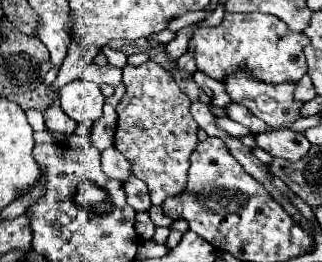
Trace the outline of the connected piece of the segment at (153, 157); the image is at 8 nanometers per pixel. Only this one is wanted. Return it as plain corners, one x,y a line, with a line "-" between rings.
147,61
141,67
123,67
123,83
127,87
125,97
117,105
117,131
115,131
115,147
121,149
121,153
127,157
127,161
133,167
133,175
147,183
151,203
163,205
165,199
177,197
187,187
187,169
189,169
189,155
193,153
197,145
197,123
193,121
189,113
189,97
179,89
179,85
173,81
171,73
165,71
161,65

